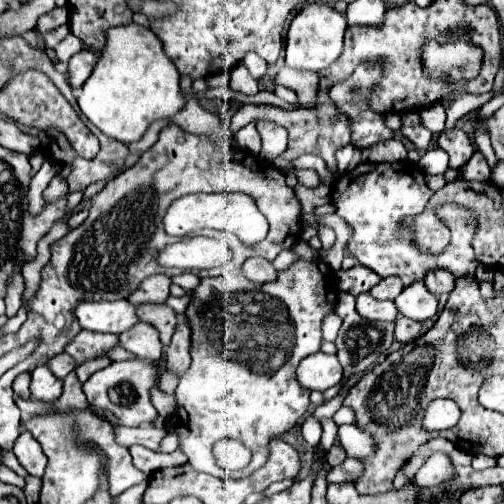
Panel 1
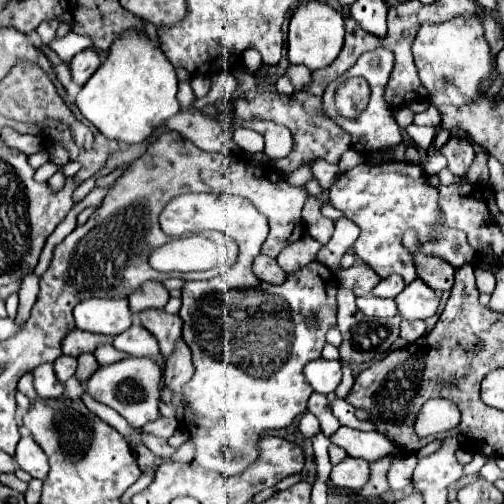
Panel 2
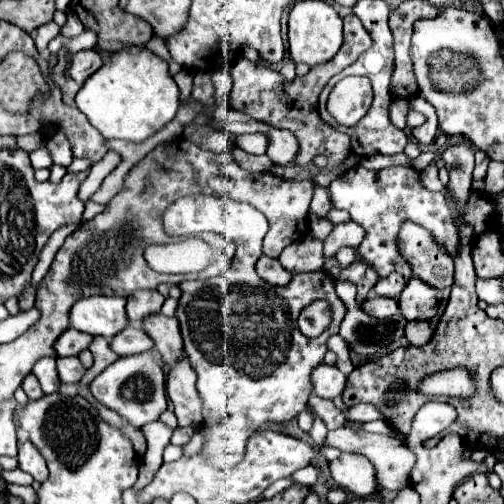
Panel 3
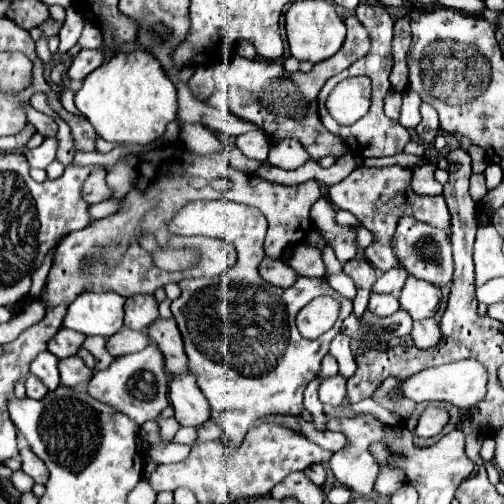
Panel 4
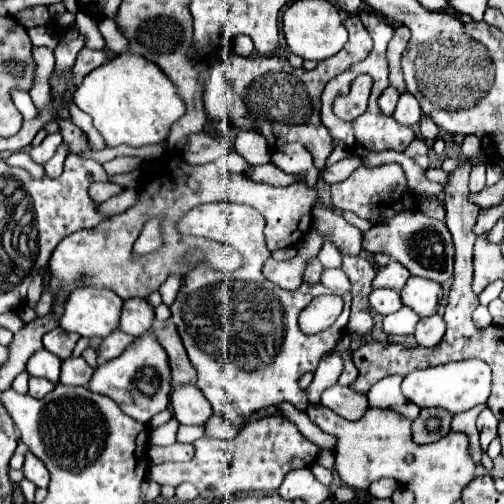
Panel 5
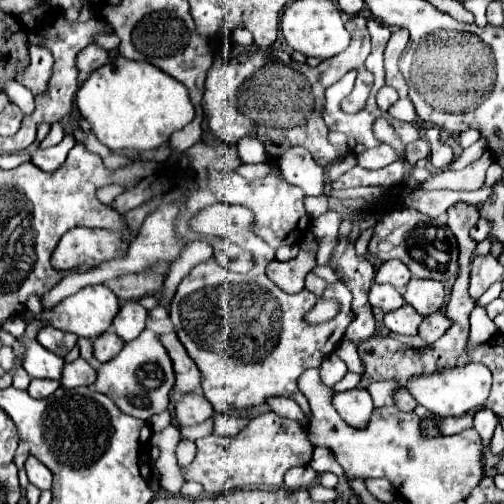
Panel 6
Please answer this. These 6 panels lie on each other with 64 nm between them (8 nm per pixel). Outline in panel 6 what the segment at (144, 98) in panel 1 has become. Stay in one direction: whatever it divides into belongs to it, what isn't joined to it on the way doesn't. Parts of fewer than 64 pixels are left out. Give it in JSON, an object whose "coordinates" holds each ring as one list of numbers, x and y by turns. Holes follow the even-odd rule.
{"coordinates":[[118,56,98,68,76,92,76,106,94,128,96,138,110,150,158,148,174,130,184,128,194,118,188,90,160,68]]}

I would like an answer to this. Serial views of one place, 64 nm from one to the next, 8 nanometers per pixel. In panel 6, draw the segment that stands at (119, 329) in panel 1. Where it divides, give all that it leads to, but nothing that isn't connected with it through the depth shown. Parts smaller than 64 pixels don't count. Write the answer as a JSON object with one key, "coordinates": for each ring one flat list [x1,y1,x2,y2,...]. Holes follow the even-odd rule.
{"coordinates":[[98,284,98,286,86,286,86,288,78,290,74,296,64,298,54,310,42,312,40,318,62,332,72,332,82,338,96,338,96,336,102,336,112,326,112,320,118,314,118,310,120,310,120,306,118,306,116,294,110,288]]}

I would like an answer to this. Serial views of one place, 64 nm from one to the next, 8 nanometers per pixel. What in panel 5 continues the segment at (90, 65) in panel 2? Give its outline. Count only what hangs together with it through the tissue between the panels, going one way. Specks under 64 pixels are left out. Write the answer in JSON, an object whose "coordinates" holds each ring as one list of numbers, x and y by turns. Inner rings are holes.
{"coordinates":[[82,48,78,52,78,58,72,66,72,74,74,76,86,76,90,74,94,68,102,66,106,62,106,52,104,50,90,50,90,48]]}

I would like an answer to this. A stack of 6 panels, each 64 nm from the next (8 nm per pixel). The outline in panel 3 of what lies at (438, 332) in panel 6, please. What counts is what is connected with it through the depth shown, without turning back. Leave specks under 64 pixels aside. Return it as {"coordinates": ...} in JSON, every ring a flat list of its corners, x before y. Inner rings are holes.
{"coordinates":[[412,320,412,322,406,322,406,328,404,328,404,336,410,344,414,346,424,346,428,344,428,340,432,340,432,334,434,330,430,328,430,322,426,320]]}

